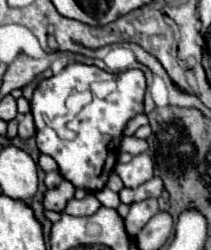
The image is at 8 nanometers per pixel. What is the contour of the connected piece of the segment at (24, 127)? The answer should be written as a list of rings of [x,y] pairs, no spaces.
[[[26,114],[26,116],[20,116],[20,122],[18,122],[18,136],[22,140],[30,138],[36,134],[36,128],[34,128],[34,120],[32,120],[32,114]]]

